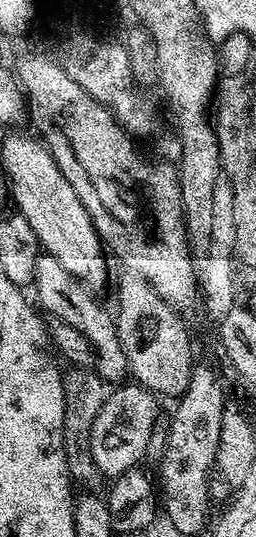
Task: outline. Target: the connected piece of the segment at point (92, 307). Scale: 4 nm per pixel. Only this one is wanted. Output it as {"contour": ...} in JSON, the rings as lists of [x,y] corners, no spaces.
{"contour":[[[43,254],[36,262],[32,291],[42,299],[40,308],[43,313],[60,318],[60,322],[68,322],[68,326],[80,330],[80,334],[84,334],[94,343],[96,359],[92,368],[103,382],[110,386],[118,386],[127,379],[126,355],[120,346],[120,338],[116,334],[111,309],[109,307],[106,309],[94,297],[97,295],[85,282],[70,274],[68,270],[64,270],[64,266],[56,258]]]}

